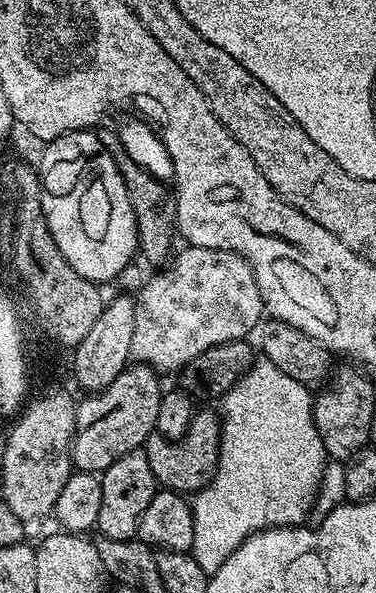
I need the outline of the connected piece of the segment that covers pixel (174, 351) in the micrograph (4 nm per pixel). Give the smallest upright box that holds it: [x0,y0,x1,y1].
[130,245,265,375]

